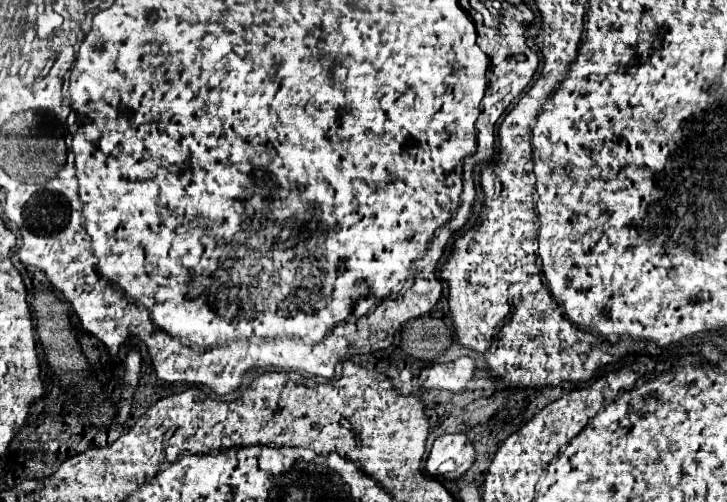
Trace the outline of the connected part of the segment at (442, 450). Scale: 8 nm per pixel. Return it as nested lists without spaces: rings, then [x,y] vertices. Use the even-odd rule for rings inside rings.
[[[454,433],[454,435],[442,435],[434,441],[432,451],[426,461],[426,471],[434,477],[454,477],[460,479],[474,463],[474,447],[468,441],[464,433]],[[450,461],[454,463],[454,471],[450,471]],[[446,463],[446,467],[444,467]]]

